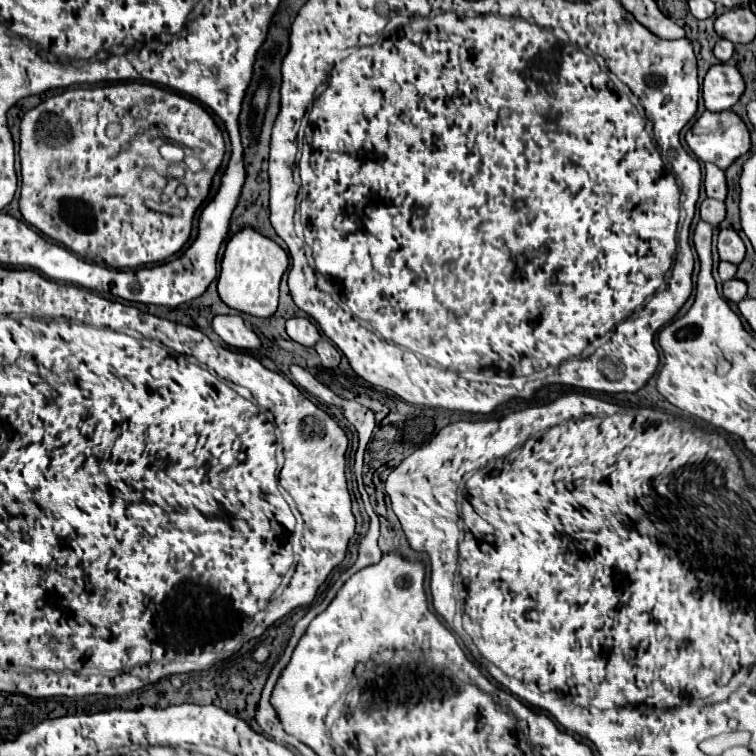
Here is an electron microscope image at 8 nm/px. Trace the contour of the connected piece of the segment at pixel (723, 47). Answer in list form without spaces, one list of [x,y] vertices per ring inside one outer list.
[[[718,40],[716,46],[714,46],[714,56],[720,62],[728,62],[732,58],[732,52],[734,52],[734,44],[728,42],[728,40]]]

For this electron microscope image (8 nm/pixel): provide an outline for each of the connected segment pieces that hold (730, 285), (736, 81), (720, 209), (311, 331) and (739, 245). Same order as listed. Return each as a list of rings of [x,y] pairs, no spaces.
[[[732,278],[728,282],[724,282],[724,296],[730,300],[730,302],[740,302],[746,298],[746,284],[738,278]]]
[[[714,64],[702,82],[704,106],[710,112],[730,110],[744,92],[744,80],[732,64]]]
[[[706,198],[700,204],[700,218],[712,226],[718,226],[724,220],[724,214],[726,214],[726,208],[724,208],[724,202],[720,202],[720,200]]]
[[[290,318],[286,322],[286,332],[302,346],[314,346],[320,340],[320,330],[308,318]]]
[[[720,230],[716,246],[720,260],[728,260],[732,264],[740,264],[744,260],[744,242],[734,230]]]

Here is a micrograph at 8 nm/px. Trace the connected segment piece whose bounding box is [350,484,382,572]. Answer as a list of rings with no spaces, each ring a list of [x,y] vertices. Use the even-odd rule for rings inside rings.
[[[360,484],[360,494],[362,494],[364,508],[366,508],[366,512],[368,512],[368,516],[370,516],[370,528],[368,528],[366,536],[360,540],[360,554],[358,554],[356,564],[350,568],[352,572],[358,572],[360,568],[366,568],[366,566],[370,566],[370,564],[374,564],[374,562],[380,562],[380,558],[382,558],[382,552],[380,552],[380,548],[378,548],[378,544],[376,544],[376,540],[378,540],[378,536],[380,536],[378,516],[374,514],[374,510],[372,510],[372,506],[370,506],[370,500],[368,500],[368,494],[364,492],[364,486],[362,486],[362,484]]]

